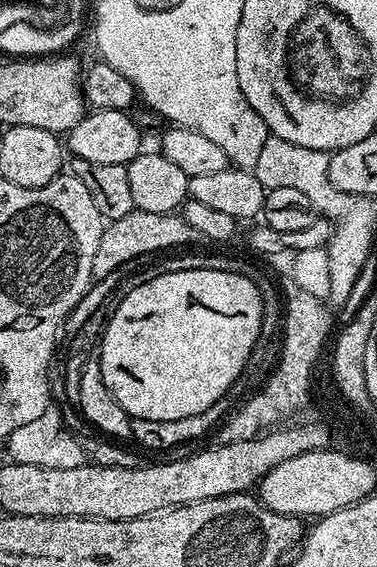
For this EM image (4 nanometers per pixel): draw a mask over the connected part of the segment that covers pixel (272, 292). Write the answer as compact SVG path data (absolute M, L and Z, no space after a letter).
M188 247L183 251L167 253L146 254L140 259L139 264L143 266L140 279L147 281L155 279L159 275L168 274L169 272L177 271L193 271L193 270L211 270L211 271L231 271L234 274L244 275L255 287L258 288L259 295L262 298L262 326L258 332L258 339L253 346L252 352L249 354L249 359L246 361L246 366L242 373L239 374L239 382L256 382L256 384L264 383L270 373L275 369L281 346L283 342L283 300L278 288L278 285L255 264L235 256L225 256L223 254L207 254L203 250Z

